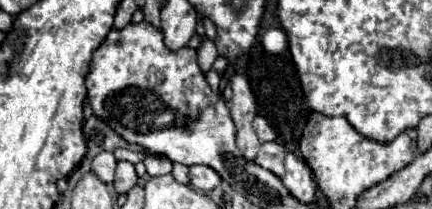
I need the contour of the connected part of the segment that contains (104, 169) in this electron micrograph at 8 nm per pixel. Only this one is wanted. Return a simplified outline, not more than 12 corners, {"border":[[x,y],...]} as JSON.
{"border":[[103,151],[93,159],[95,175],[113,183],[113,153]]}

